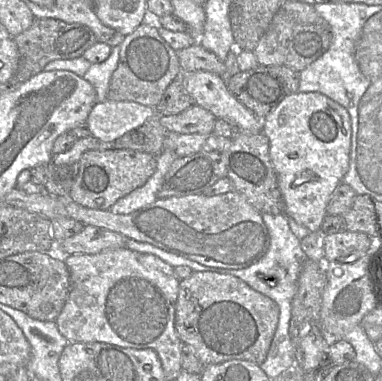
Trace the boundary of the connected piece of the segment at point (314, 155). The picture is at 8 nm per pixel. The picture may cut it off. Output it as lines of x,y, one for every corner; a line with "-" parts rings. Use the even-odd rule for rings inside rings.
299,91
285,97
262,120
262,132
269,140
270,160
285,204
283,214
310,232
319,232
330,198
349,170
352,124
348,111
324,94

